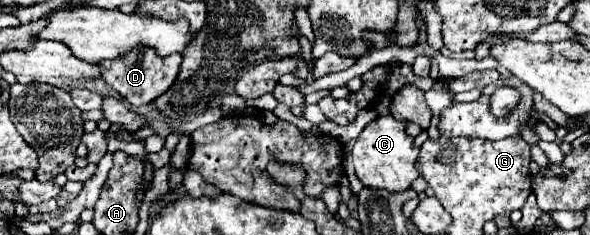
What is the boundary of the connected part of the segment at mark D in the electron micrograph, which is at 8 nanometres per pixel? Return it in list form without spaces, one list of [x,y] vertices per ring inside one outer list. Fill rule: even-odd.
[[[143,49],[143,53],[131,53],[115,61],[103,61],[99,65],[103,71],[103,81],[111,85],[125,101],[129,101],[131,105],[147,105],[155,101],[159,95],[163,95],[173,85],[175,77],[179,75],[181,59],[183,57],[179,53],[161,59],[155,55],[153,49]]]

